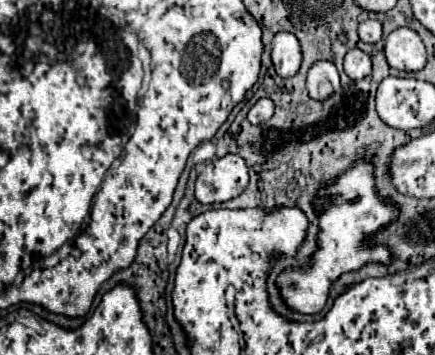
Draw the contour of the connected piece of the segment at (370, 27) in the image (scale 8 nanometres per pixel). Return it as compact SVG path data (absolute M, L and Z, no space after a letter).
M366 20L358 26L358 36L362 42L376 44L382 38L382 24L378 20Z

